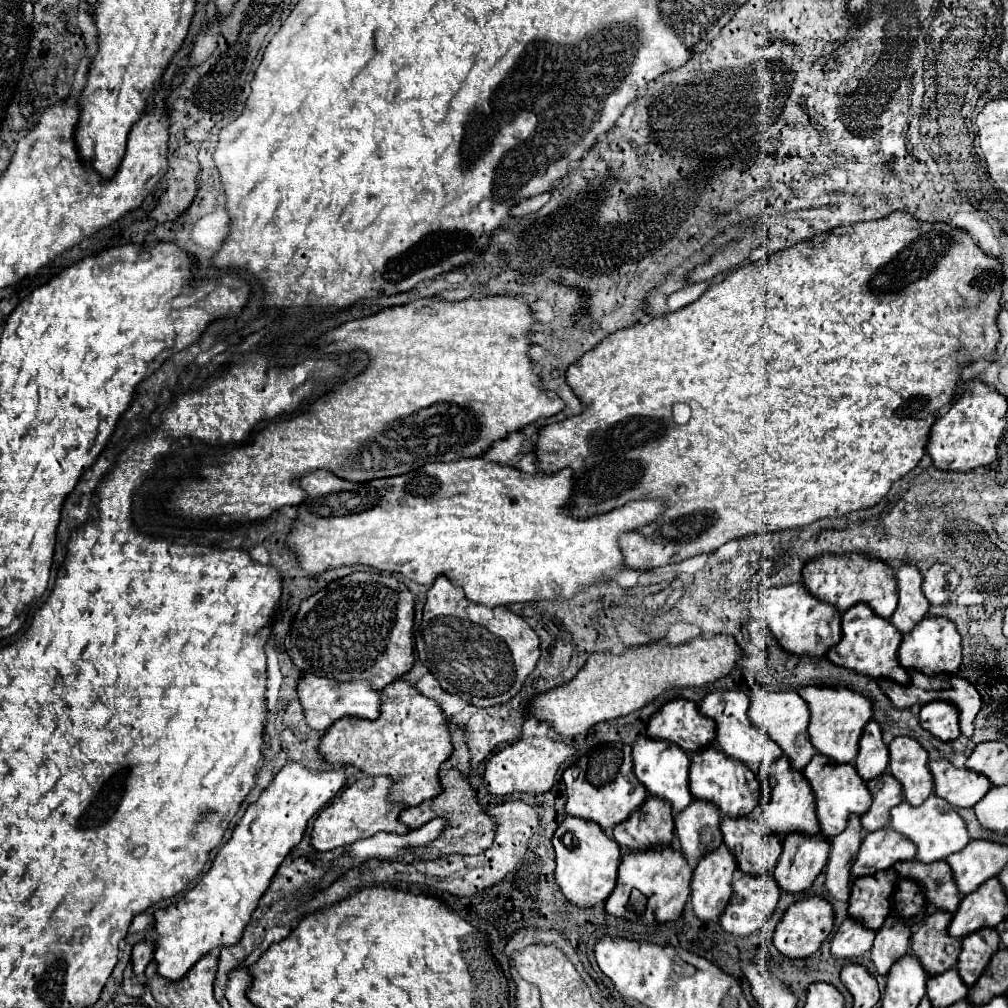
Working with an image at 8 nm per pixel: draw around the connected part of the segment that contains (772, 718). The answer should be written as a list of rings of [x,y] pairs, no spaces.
[[[759,689],[751,697],[749,717],[755,721],[757,727],[761,727],[783,749],[783,753],[791,759],[791,765],[795,769],[801,771],[811,761],[811,757],[817,753],[813,749],[811,741],[809,741],[809,735],[807,735],[809,707],[799,697],[799,693],[795,693],[795,691],[765,691],[765,689]]]

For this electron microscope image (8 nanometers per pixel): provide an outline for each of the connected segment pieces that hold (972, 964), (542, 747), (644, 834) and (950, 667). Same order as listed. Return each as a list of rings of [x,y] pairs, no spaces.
[[[991,927],[979,929],[963,939],[963,949],[961,949],[961,955],[957,961],[957,969],[967,987],[973,985],[977,981],[977,977],[983,973],[983,969],[987,967],[993,953],[997,953],[999,943],[1001,943],[1001,939],[999,939],[997,931]]]
[[[529,737],[521,739],[513,745],[507,745],[499,753],[495,753],[487,765],[485,765],[485,787],[491,795],[511,795],[511,793],[531,793],[531,795],[541,795],[547,793],[553,787],[555,773],[559,765],[569,759],[575,753],[571,745],[553,741],[549,737]]]
[[[649,795],[645,803],[629,815],[621,825],[613,827],[615,841],[633,851],[671,845],[673,841],[673,811],[667,801]]]
[[[947,617],[921,619],[915,629],[903,635],[903,641],[899,645],[899,663],[905,669],[915,669],[927,675],[937,675],[937,673],[955,675],[961,665],[961,637],[953,621],[947,621]]]

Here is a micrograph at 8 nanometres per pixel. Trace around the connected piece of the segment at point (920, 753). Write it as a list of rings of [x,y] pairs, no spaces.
[[[895,737],[889,743],[889,771],[903,785],[911,805],[921,805],[933,793],[935,783],[927,761],[927,751],[911,737]]]

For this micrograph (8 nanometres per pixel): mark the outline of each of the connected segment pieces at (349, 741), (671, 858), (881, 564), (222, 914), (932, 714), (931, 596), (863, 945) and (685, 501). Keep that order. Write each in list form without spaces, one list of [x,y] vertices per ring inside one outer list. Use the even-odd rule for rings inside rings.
[[[399,679],[381,691],[381,715],[377,721],[343,717],[321,737],[321,755],[333,765],[353,765],[367,775],[387,775],[393,785],[389,801],[397,805],[421,805],[441,793],[439,767],[453,753],[447,719],[435,699],[423,697],[411,683]]]
[[[675,847],[673,849],[649,849],[649,853],[627,853],[619,865],[619,877],[617,877],[613,895],[631,895],[629,909],[635,911],[637,915],[641,915],[647,907],[653,907],[657,921],[661,923],[673,921],[681,915],[685,901],[689,897],[691,875],[693,875],[693,869],[685,861],[683,853]]]
[[[845,553],[845,557],[817,557],[801,569],[805,587],[821,601],[829,601],[839,611],[847,611],[857,603],[869,603],[869,607],[879,615],[889,619],[897,607],[897,581],[893,567],[877,557],[865,557],[865,553]]]
[[[289,763],[275,775],[271,785],[261,793],[261,797],[247,807],[245,815],[241,817],[241,821],[233,829],[231,839],[217,853],[207,875],[203,875],[203,879],[181,901],[177,901],[165,909],[155,911],[153,929],[157,933],[157,939],[155,939],[155,953],[153,953],[155,957],[153,959],[157,961],[157,971],[161,977],[171,979],[171,981],[179,981],[209,951],[219,949],[219,947],[231,947],[231,945],[239,943],[243,929],[247,927],[251,913],[257,909],[261,895],[267,891],[277,867],[281,865],[285,855],[301,841],[303,831],[307,827],[307,821],[325,803],[329,803],[337,795],[337,791],[345,785],[345,779],[347,777],[345,777],[343,769],[315,773],[315,771],[301,767],[299,763]]]
[[[931,701],[921,707],[919,713],[921,727],[927,729],[941,741],[953,741],[961,735],[959,731],[959,711],[947,701]]]
[[[935,563],[923,575],[923,593],[933,605],[941,605],[949,601],[957,585],[959,585],[959,575],[951,565],[945,563]]]
[[[847,917],[831,941],[831,953],[841,959],[855,959],[871,949],[873,939],[873,929],[869,929],[861,921],[855,921],[853,917]]]
[[[895,211],[875,221],[837,227],[763,257],[757,263],[745,263],[739,269],[729,271],[721,283],[709,285],[691,305],[657,317],[647,325],[637,323],[615,331],[601,339],[599,345],[587,351],[577,363],[569,365],[567,383],[583,403],[583,411],[579,417],[575,415],[539,429],[535,441],[537,449],[533,451],[537,455],[537,471],[557,473],[565,467],[573,469],[569,513],[577,519],[611,511],[633,499],[665,501],[665,511],[655,523],[621,537],[625,567],[639,571],[653,571],[701,553],[713,553],[727,541],[749,533],[803,527],[823,517],[841,517],[857,509],[867,509],[885,497],[893,481],[903,477],[903,473],[909,473],[921,461],[929,441],[929,431],[935,423],[935,413],[951,403],[961,369],[995,349],[995,343],[999,341],[995,317],[1001,309],[1001,279],[1001,263],[989,259],[979,247],[975,247],[969,233],[953,229],[947,223],[921,223],[905,211]],[[679,487],[685,487],[683,495],[677,493]]]

